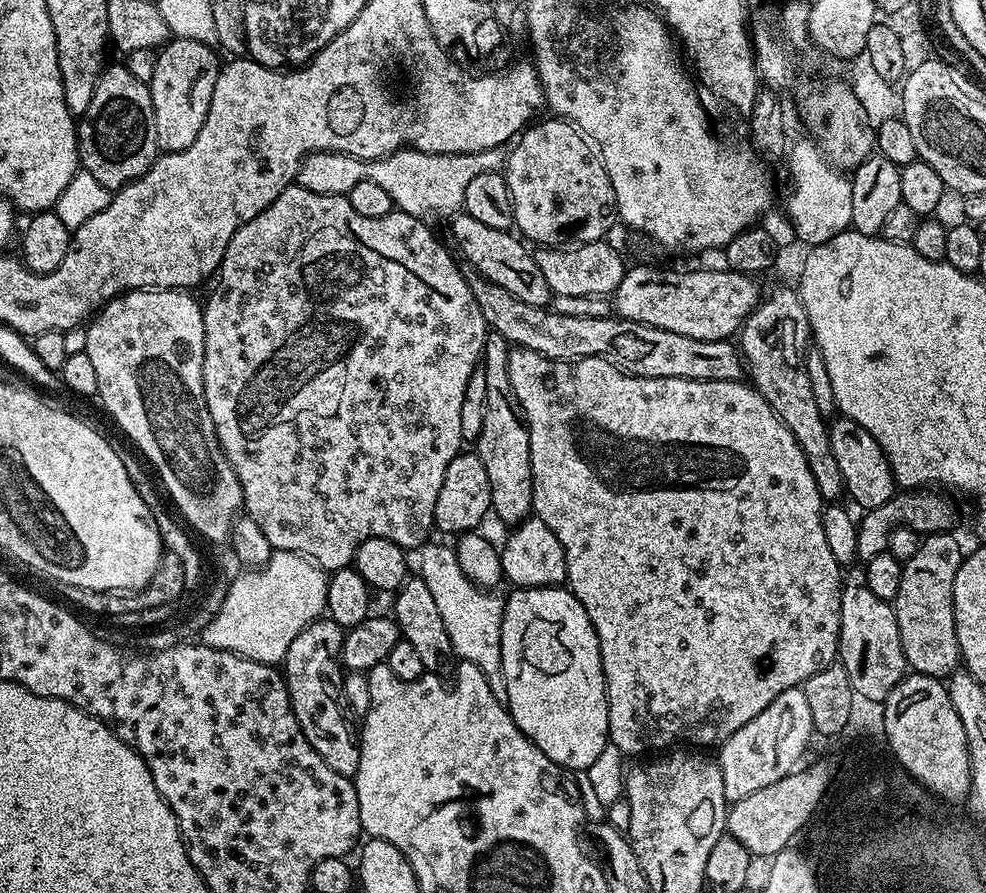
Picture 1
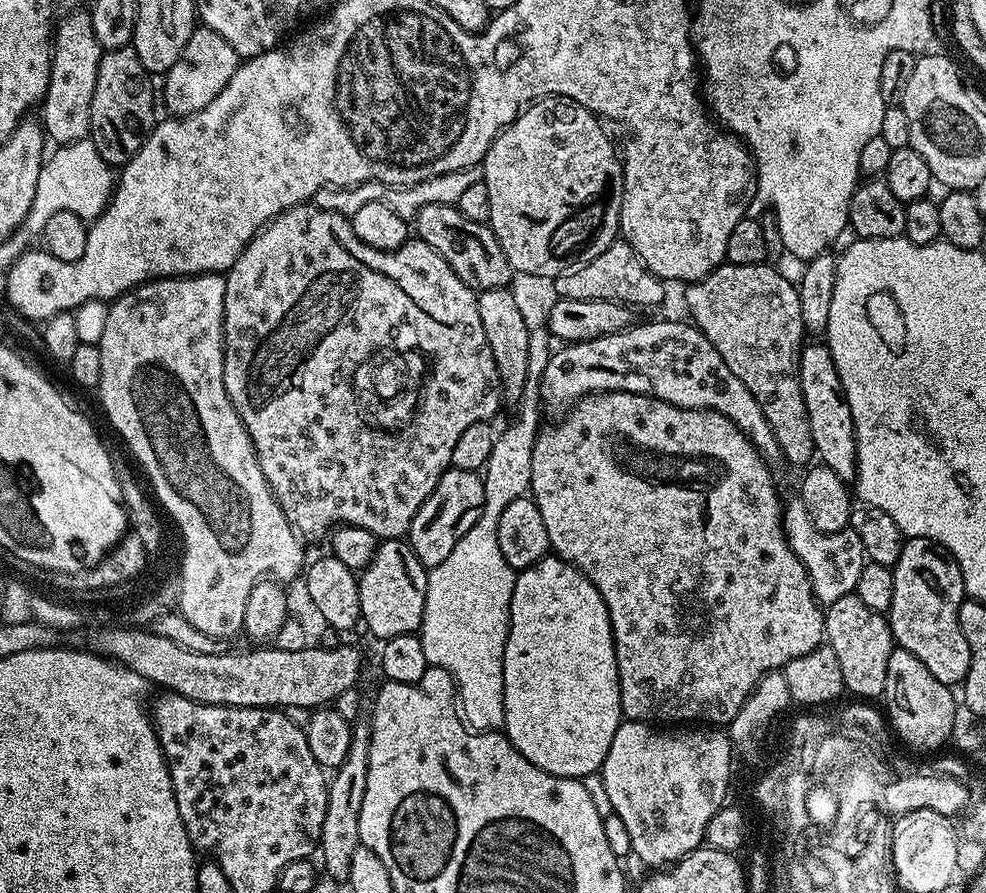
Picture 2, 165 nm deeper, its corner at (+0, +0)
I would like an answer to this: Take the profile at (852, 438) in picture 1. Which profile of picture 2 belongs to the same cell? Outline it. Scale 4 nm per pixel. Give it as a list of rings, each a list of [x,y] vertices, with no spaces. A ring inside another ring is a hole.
[[[808,342],[801,348],[800,381],[802,382],[802,398],[806,398],[806,418],[810,418],[810,435],[814,437],[819,463],[834,470],[834,474],[838,474],[838,478],[842,478],[845,482],[855,481],[854,418],[850,414],[850,402],[844,396],[842,382],[836,373],[834,358],[830,354],[827,343]]]

